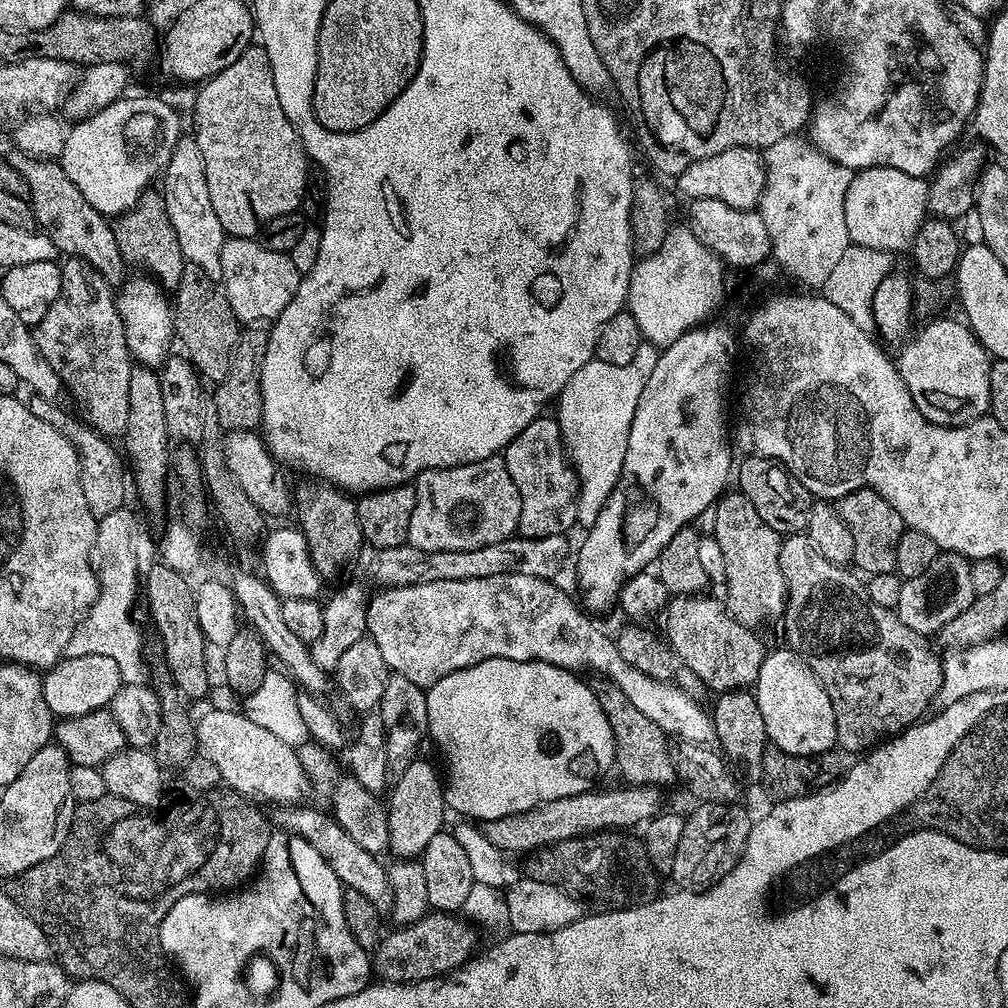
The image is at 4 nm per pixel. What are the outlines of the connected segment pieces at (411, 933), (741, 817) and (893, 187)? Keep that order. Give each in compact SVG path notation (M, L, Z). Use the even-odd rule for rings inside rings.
M432 910L418 922L392 931L381 939L380 945L374 950L375 975L390 984L410 984L417 980L446 976L455 968L467 964L477 951L477 925L460 914Z
M701 803L692 813L687 813L682 830L682 839L678 841L678 850L674 854L674 866L670 873L673 885L684 890L703 890L716 883L740 860L748 841L748 835L754 823L739 803L710 804Z
M893 167L859 169L848 183L843 207L849 241L868 249L882 249L887 252L909 249L928 214L928 186L929 181L925 177L906 174L905 171Z

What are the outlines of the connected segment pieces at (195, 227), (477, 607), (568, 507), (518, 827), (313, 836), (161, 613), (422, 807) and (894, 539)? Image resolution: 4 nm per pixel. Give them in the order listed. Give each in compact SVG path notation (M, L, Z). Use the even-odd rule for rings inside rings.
M181 135L174 147L170 162L162 173L162 195L170 226L178 234L178 246L182 246L185 261L198 266L214 281L222 274L222 246L226 233L218 214L214 214L214 205L210 203L210 186L206 186L206 162L202 162L202 150L198 150L191 135Z
M498 574L497 576L487 576L486 578L466 578L458 582L422 582L421 584L410 584L404 586L388 586L376 597L369 599L366 604L368 611L368 627L367 635L378 646L378 650L382 650L382 658L386 658L386 666L393 673L404 678L410 678L410 682L414 682L414 686L425 690L432 688L439 680L446 678L446 674L454 674L463 668L474 666L478 662L486 662L490 658L506 658L507 660L541 660L547 664L553 664L559 668L567 668L569 670L581 670L580 668L589 668L592 674L606 676L613 680L615 684L622 690L622 694L626 694L626 698L630 698L630 702L634 702L634 706L638 706L638 710L642 710L642 714L646 714L646 718L650 718L650 722L654 722L654 726L658 726L669 737L677 738L678 741L685 744L696 743L711 745L716 740L716 727L712 721L709 709L703 708L698 701L692 696L687 696L680 688L675 688L675 683L667 680L655 680L650 678L650 674L642 674L642 670L634 670L634 666L630 666L630 662L626 662L626 658L620 656L620 651L616 645L615 639L610 635L607 636L558 585L552 584L551 579L543 580L537 576L530 574Z
M548 414L536 416L534 422L530 422L530 426L522 430L522 434L518 434L518 438L514 438L504 447L502 459L506 470L510 470L510 478L514 478L514 486L518 486L518 494L522 498L519 535L530 538L565 535L569 531L567 528L577 523L576 498L580 495L580 479L568 458L558 421Z
M642 784L639 786L623 786L624 788L612 788L609 792L583 792L566 798L554 798L554 802L542 802L530 810L522 810L518 814L510 814L506 818L497 820L485 820L482 824L482 831L503 854L509 852L532 852L549 848L551 844L557 844L563 840L574 840L578 836L587 836L593 832L605 830L632 830L632 827L643 826L652 819L659 816L662 811L664 796L659 787L655 784Z
M308 806L277 807L275 823L291 835L306 838L306 842L310 842L310 846L314 846L314 850L318 850L318 854L326 858L326 862L332 867L345 889L353 888L358 890L358 894L366 894L366 898L370 898L370 902L378 906L380 913L391 913L392 891L388 881L388 869L383 863L380 865L381 857L370 850L364 850L342 828L331 811L323 812L320 808L306 807Z
M156 562L143 577L142 592L145 597L148 595L148 612L164 643L166 670L172 675L178 690L182 690L189 701L196 702L208 692L208 656L204 653L206 641L198 626L194 584L188 579L185 573L174 570L170 565Z
M417 758L414 762L410 762L410 766L406 766L406 770L395 777L387 793L388 800L386 798L386 819L389 824L388 847L393 857L423 857L430 838L434 838L434 834L438 834L445 827L444 790L441 773L439 776L435 766L427 764L424 758Z
M859 488L841 496L834 507L842 522L846 522L850 534L854 534L852 564L864 574L896 572L898 538L902 538L906 527L898 510L894 510L894 506L890 506L890 502L886 502L886 498L872 488Z

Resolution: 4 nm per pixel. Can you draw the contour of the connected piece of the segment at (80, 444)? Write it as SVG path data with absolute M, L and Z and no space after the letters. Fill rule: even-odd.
M33 395L30 400L30 407L42 422L50 422L50 426L57 428L62 435L73 444L80 459L80 477L82 478L82 492L86 494L86 504L96 517L111 514L113 510L125 507L124 495L130 492L130 488L124 485L124 468L126 472L126 460L115 448L111 439L105 438L92 426L85 422L79 415L71 416L60 402L50 398L42 398Z

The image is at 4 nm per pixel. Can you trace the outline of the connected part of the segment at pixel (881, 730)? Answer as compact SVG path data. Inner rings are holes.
M800 534L800 536L785 535L783 537L780 545L780 565L782 566L782 574L786 578L786 586L788 587L788 603L784 606L784 615L782 617L784 632L788 635L786 644L793 652L800 653L800 657L810 665L814 670L814 674L822 682L826 694L830 694L830 702L834 706L834 718L836 719L837 745L849 754L855 754L855 752L860 751L860 753L863 753L865 750L879 745L885 738L891 738L895 736L897 732L903 732L904 729L910 727L911 724L917 723L917 721L925 715L924 710L928 704L931 705L931 702L935 699L936 692L943 678L941 657L939 655L936 657L935 654L932 653L931 646L924 641L927 639L925 639L921 633L910 630L910 626L903 624L893 609L887 608L886 606L878 606L878 602L874 602L870 598L865 581L861 579L855 571L849 570L845 565L830 562L816 548L807 534Z

